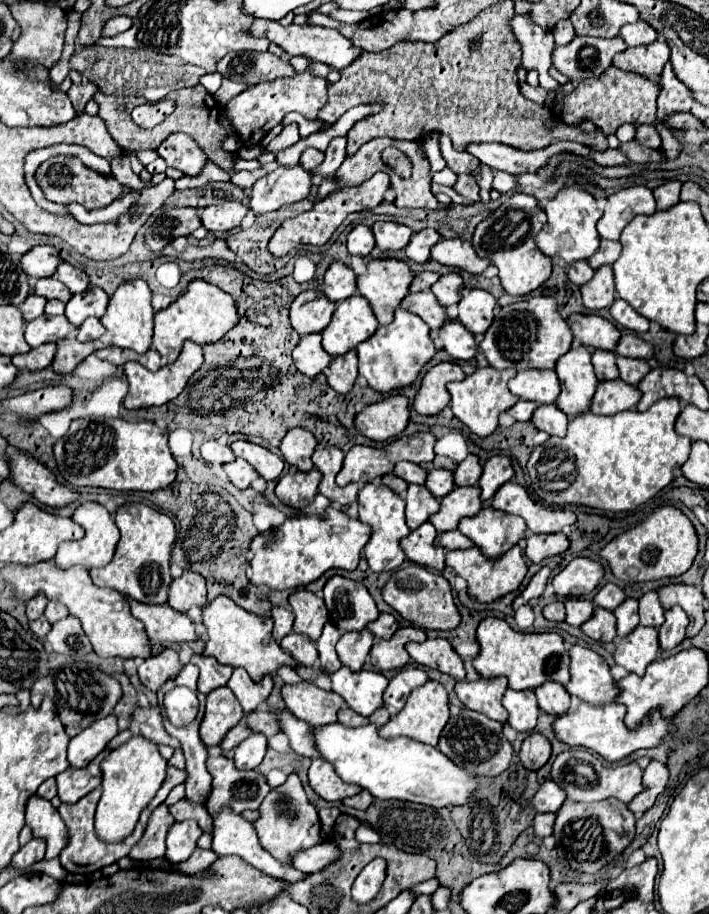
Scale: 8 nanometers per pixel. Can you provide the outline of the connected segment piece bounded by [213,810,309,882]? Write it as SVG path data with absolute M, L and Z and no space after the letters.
M221 810L217 816L213 816L213 850L217 852L217 856L229 856L229 854L235 854L235 856L241 856L245 862L249 862L253 868L273 876L273 878L283 878L287 882L297 882L306 878L309 874L303 872L297 872L293 868L285 868L283 864L279 864L261 844L259 844L259 838L257 838L257 832L253 830L253 824L243 820L241 816L233 814L231 810Z

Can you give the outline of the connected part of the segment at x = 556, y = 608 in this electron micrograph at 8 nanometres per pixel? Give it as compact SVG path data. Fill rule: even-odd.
M557 600L557 602L551 602L543 608L543 616L547 620L553 620L553 622L561 622L565 620L565 608L563 608L563 602Z

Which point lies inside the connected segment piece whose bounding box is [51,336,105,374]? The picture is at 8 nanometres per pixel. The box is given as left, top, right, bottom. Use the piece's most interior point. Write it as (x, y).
(70, 352)

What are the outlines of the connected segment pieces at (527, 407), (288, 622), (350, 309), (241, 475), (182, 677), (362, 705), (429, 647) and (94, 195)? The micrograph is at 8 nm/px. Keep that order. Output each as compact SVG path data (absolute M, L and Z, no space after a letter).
M519 400L509 412L511 412L511 416L513 416L515 420L525 422L525 420L529 420L529 418L533 416L533 410L535 410L537 406L539 406L539 404L533 404L533 402L527 402L527 400Z
M273 608L271 616L275 620L275 628L273 628L273 638L277 642L281 642L291 630L293 630L293 614L285 608Z
M355 294L351 296L351 300L343 300L335 308L331 324L321 332L323 348L331 356L345 354L357 348L357 344L361 344L363 340L367 340L377 328L379 322L371 312L367 300Z
M235 458L233 462L225 464L225 472L227 472L229 480L241 490L249 488L249 484L257 478L255 468L251 468L251 464L247 460L241 460L241 458Z
M185 664L185 666L181 668L181 672L179 672L173 680L169 680L169 682L165 682L165 684L161 686L159 698L163 698L163 694L165 694L167 690L175 688L175 686L187 686L187 688L191 688L191 690L197 692L197 666Z
M345 666L331 674L331 682L331 690L343 696L349 708L361 716L371 716L377 708L383 706L383 692L389 684L389 680L379 672L353 672Z
M427 638L425 642L409 642L407 646L409 656L429 668L437 668L439 672L445 672L453 676L455 680L465 678L465 668L461 656L453 650L451 642L445 638Z
M55 156L47 162L43 162L35 172L35 180L37 180L39 188L45 192L47 200L59 202L59 204L77 202L77 204L83 204L87 210L103 208L103 206L111 204L115 198L131 192L127 186L119 184L115 176L103 176L103 174L85 166L79 158L73 158L73 156Z

